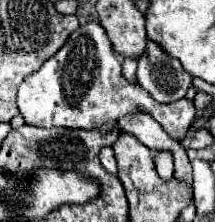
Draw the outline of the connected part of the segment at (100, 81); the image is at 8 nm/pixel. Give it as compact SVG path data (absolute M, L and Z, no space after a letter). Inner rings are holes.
M88 22L80 26L56 52L50 60L46 60L40 70L26 76L26 80L18 88L16 104L26 124L42 126L42 128L82 128L92 130L106 122L116 122L118 118L144 110L148 112L170 136L182 140L186 136L188 126L194 120L194 104L192 100L176 100L170 104L158 104L154 98L140 88L138 84L130 84L122 76L120 60L104 32L104 28L96 22Z

